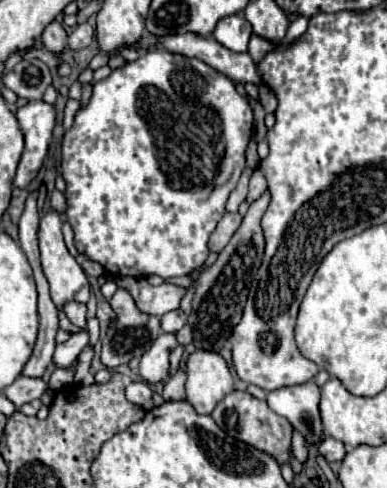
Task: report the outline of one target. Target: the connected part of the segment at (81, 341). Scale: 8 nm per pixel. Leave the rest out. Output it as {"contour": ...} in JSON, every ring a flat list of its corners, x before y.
{"contour":[[78,331,78,333,70,333,68,341,64,341,62,345,56,345,56,353,54,353,54,365,56,367,68,367,74,363,74,359,82,353,82,349,88,345,88,331]]}

